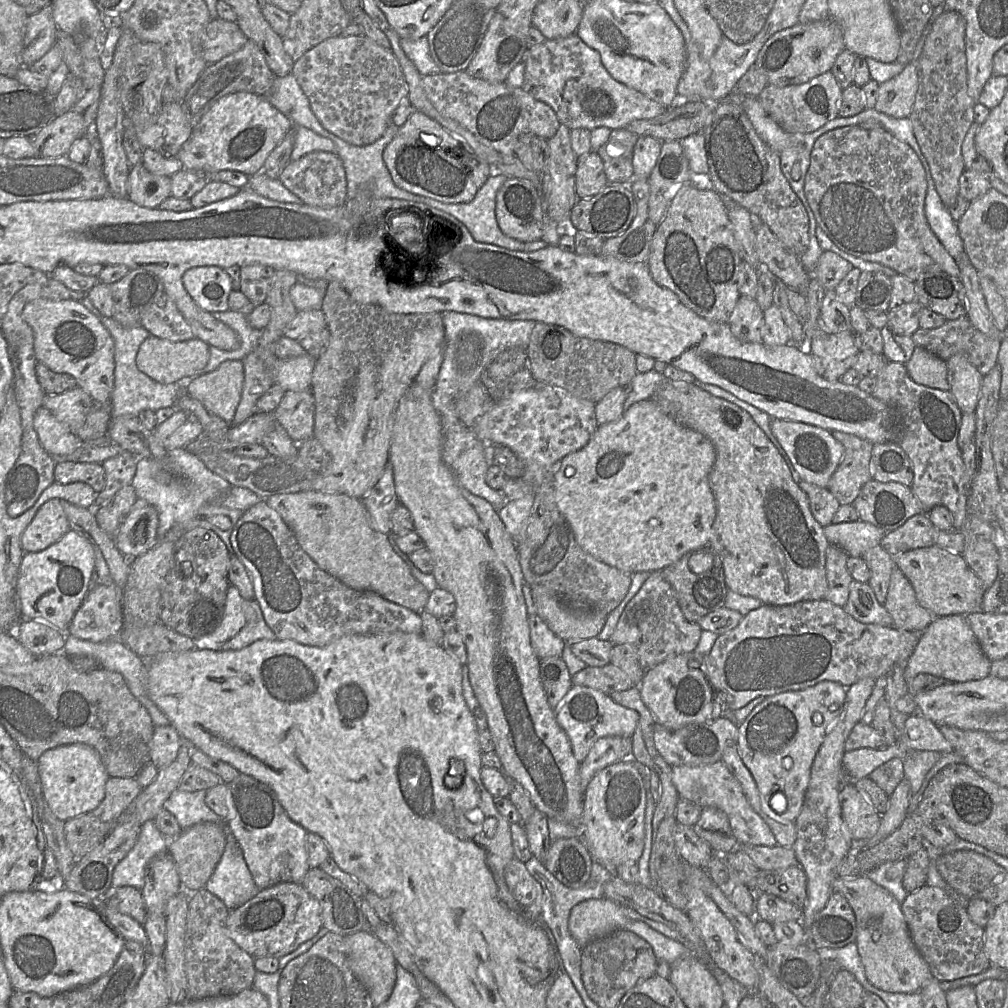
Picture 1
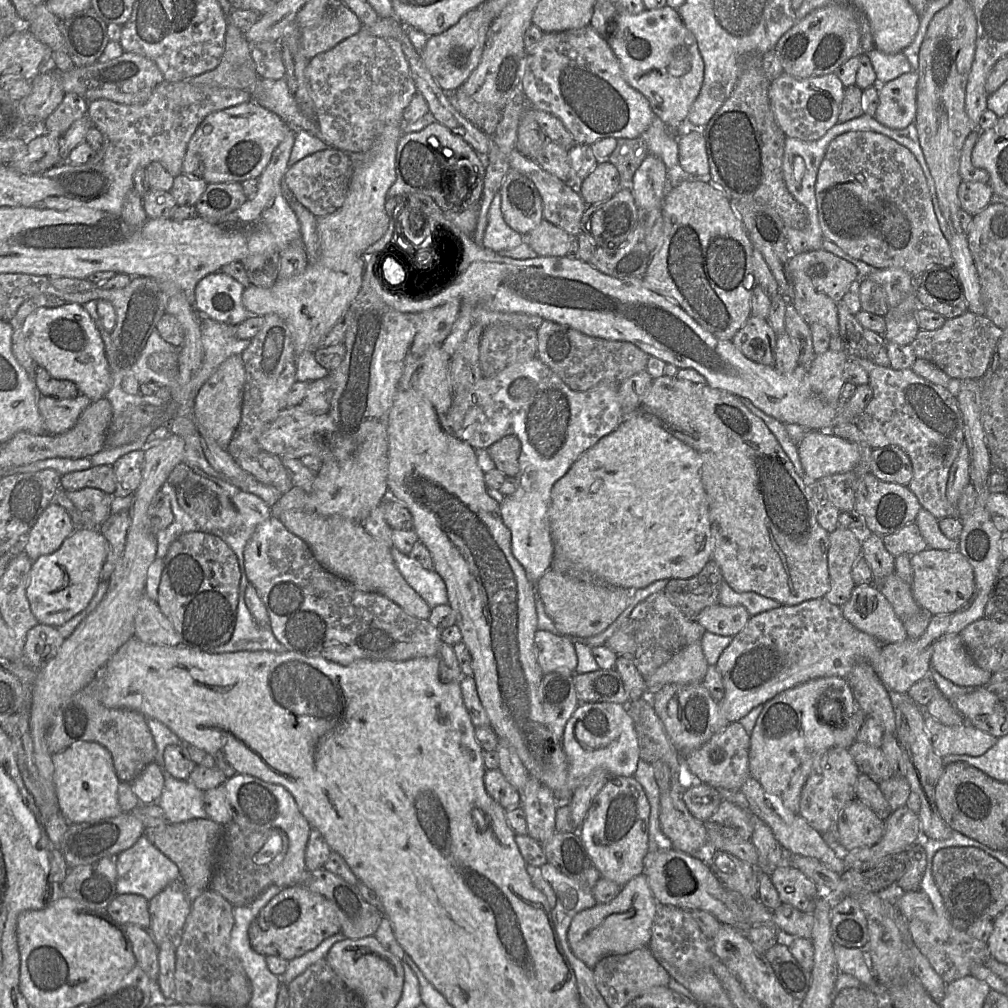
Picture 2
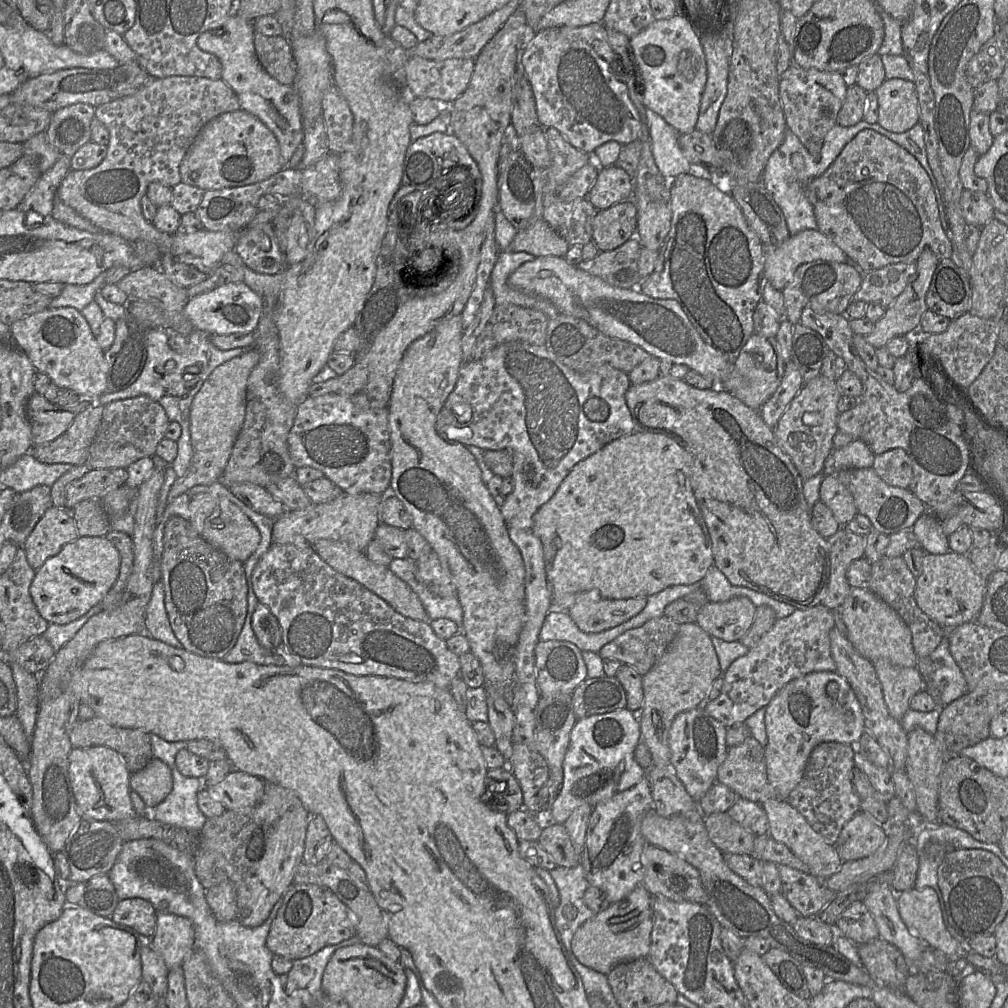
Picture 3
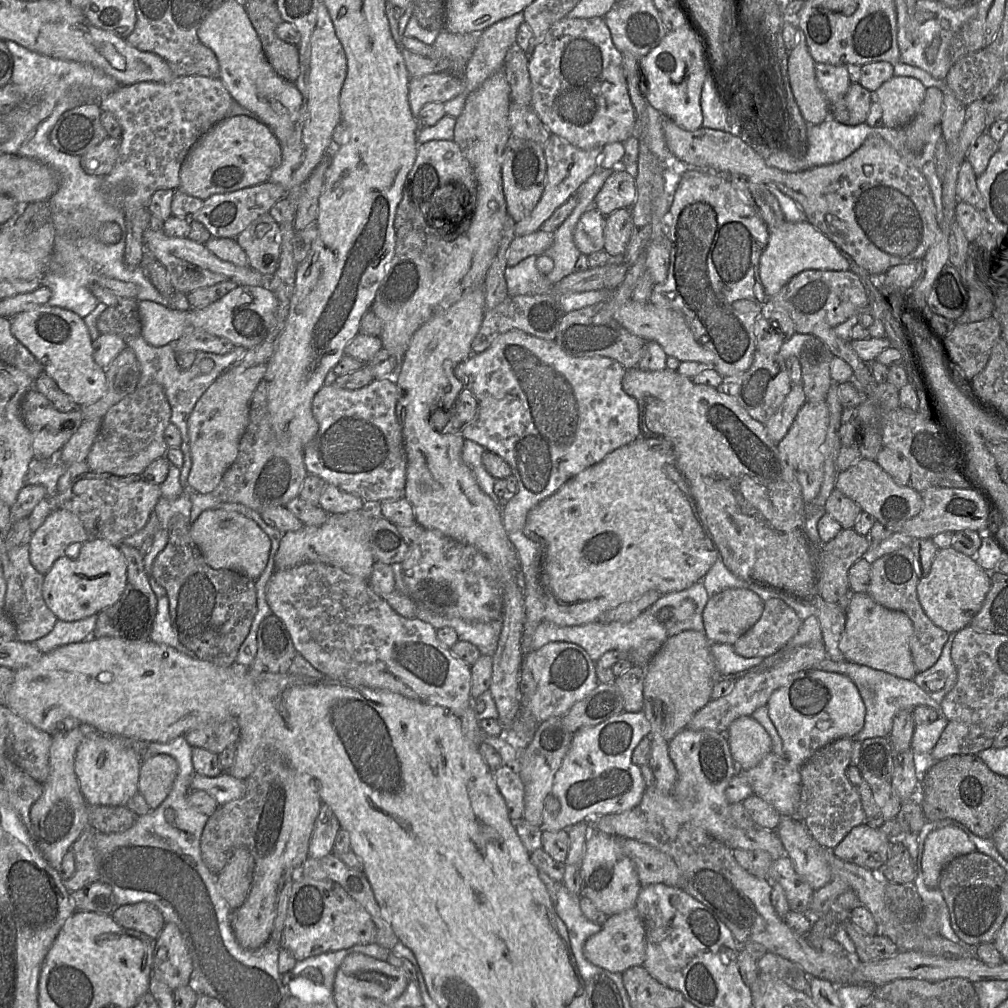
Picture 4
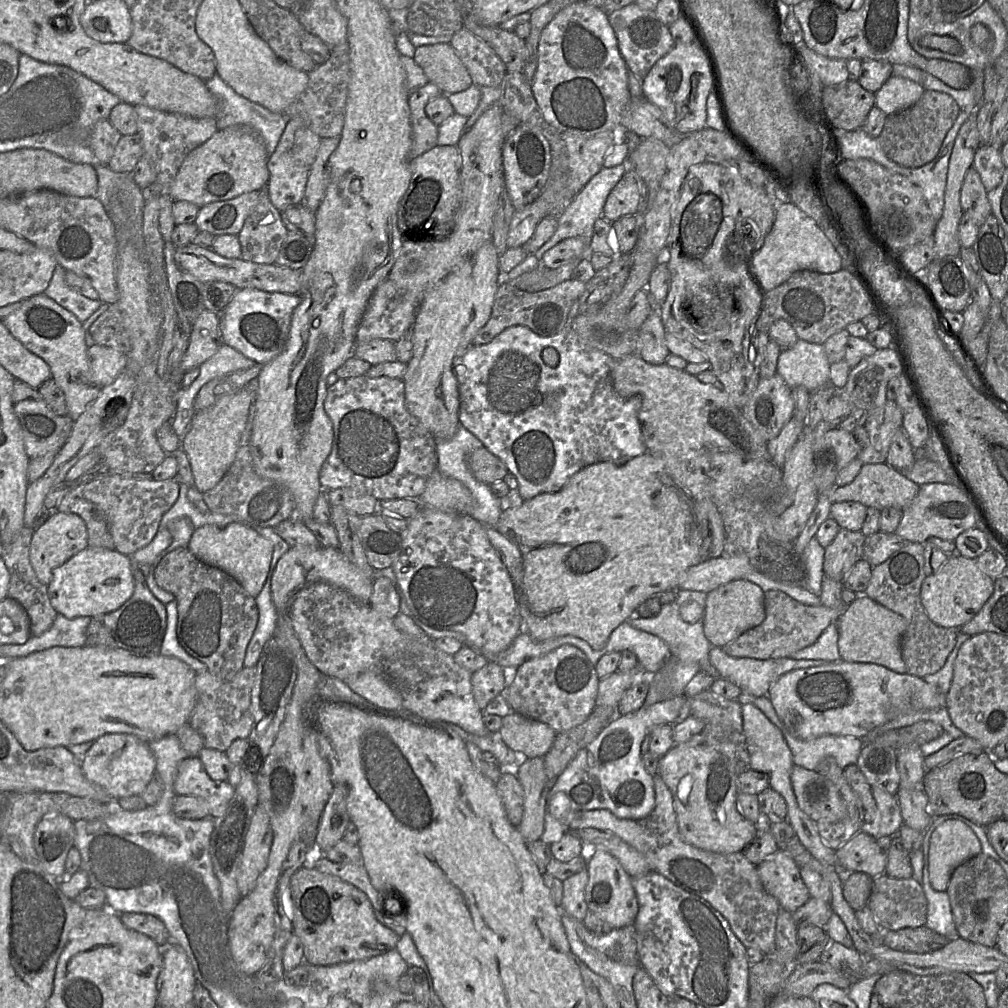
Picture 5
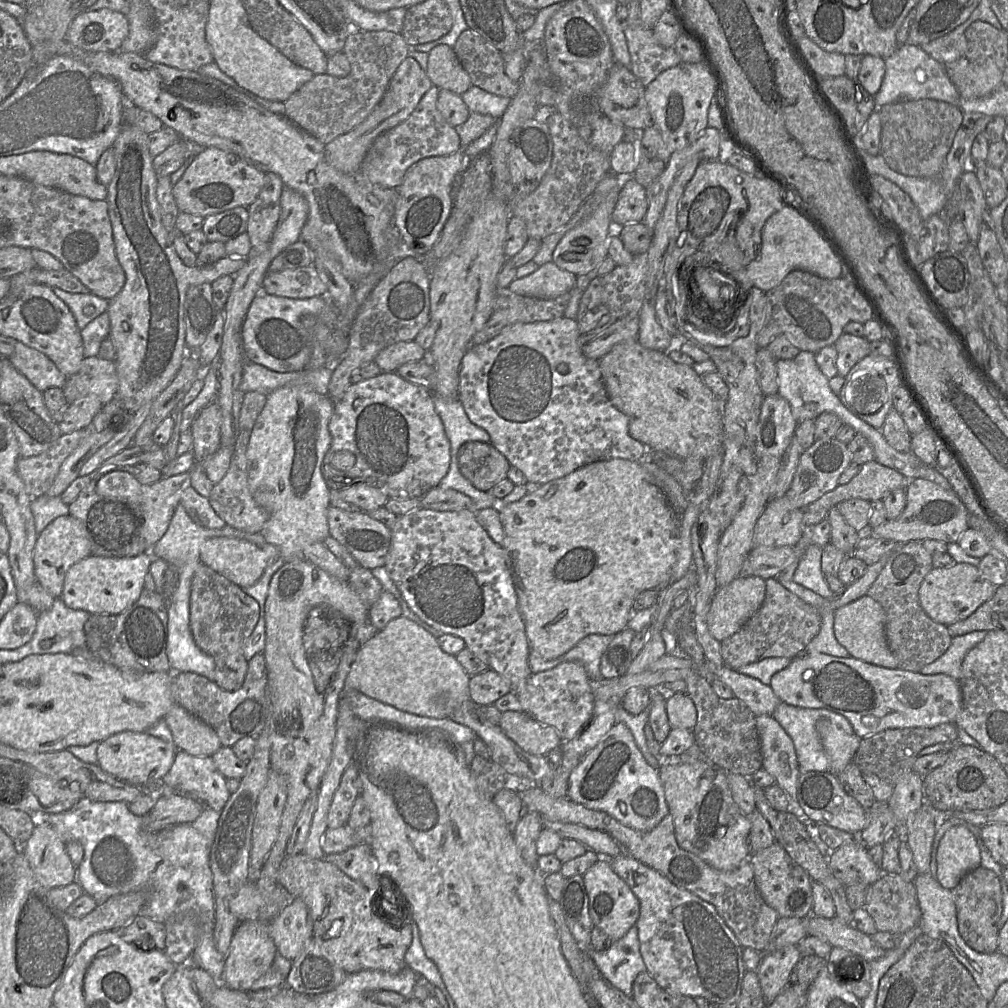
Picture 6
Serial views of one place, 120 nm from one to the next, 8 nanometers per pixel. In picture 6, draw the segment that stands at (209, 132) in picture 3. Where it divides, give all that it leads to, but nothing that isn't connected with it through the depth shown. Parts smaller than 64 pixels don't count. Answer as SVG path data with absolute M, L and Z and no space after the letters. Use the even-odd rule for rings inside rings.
M216 147L204 148L194 157L172 193L179 212L201 217L218 214L235 207L249 207L265 183L265 172L247 160Z

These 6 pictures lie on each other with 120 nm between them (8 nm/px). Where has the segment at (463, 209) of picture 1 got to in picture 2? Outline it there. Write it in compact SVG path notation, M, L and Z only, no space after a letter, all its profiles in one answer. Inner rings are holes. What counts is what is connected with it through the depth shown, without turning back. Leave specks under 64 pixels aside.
M497 193L488 210L488 222L483 236L483 246L495 252L517 247L524 236L513 230L504 220L501 195Z

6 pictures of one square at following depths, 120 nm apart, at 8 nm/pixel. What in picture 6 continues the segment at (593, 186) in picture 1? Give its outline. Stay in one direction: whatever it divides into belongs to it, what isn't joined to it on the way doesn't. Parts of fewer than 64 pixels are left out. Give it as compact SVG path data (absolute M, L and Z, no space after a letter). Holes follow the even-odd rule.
M633 177L622 187L612 213L612 223L642 222L648 210L646 188Z

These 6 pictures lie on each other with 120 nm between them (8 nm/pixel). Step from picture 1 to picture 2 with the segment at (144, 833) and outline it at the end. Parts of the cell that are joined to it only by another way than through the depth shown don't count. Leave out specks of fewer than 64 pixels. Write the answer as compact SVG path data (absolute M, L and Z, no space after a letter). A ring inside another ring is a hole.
M144 834L129 849L117 856L116 890L118 894L138 894L148 901L168 884L180 880L177 865L162 853Z

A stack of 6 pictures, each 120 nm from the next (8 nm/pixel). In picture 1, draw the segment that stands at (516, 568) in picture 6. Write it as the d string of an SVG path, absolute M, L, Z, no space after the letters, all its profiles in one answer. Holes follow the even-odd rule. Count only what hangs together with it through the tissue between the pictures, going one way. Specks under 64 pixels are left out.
M655 398L633 404L616 421L599 425L585 447L565 456L554 469L555 499L561 514L569 523L577 543L597 560L631 575L645 571L661 571L682 556L698 549L707 549L710 530L716 517L716 501L709 484L709 474L714 465L716 452L713 444L702 434L686 428L666 413Z

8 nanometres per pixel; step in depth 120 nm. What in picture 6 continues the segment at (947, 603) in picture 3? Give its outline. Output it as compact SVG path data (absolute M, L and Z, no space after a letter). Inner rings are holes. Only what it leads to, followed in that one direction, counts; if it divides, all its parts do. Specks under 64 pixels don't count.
M954 563L946 568L933 568L925 576L919 589L919 603L934 622L948 626L969 617L993 596L995 588L981 575L976 566Z

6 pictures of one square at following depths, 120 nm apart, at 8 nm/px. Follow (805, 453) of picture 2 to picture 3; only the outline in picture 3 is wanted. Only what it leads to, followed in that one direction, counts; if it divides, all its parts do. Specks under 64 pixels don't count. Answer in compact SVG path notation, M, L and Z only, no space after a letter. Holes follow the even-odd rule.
M854 439L847 446L831 451L823 473L836 474L846 469L871 468L874 457L875 454L861 439Z

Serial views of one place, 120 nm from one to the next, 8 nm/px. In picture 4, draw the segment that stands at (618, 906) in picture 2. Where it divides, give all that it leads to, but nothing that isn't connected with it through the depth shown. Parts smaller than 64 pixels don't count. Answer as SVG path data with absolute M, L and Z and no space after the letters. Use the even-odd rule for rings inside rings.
M635 907L609 916L601 930L587 939L584 956L595 966L614 973L623 973L645 961L646 935L643 921Z

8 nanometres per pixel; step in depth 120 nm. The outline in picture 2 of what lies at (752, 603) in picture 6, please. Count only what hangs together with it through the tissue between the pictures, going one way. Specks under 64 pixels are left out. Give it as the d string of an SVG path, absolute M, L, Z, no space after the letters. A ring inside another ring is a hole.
M715 604L702 610L697 622L708 632L734 637L747 624L750 614L744 606Z

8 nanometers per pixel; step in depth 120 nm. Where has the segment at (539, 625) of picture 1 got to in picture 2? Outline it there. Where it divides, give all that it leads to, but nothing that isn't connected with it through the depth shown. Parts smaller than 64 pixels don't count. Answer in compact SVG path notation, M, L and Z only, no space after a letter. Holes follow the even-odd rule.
M537 630L534 636L534 653L543 674L554 671L574 674L578 660L570 638Z

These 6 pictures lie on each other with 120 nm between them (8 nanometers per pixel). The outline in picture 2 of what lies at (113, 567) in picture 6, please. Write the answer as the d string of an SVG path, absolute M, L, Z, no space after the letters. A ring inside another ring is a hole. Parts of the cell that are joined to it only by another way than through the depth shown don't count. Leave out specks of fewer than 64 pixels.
M76 528L55 552L44 555L33 561L26 596L30 609L41 624L59 627L86 608L101 578L101 570L108 553L108 544L104 536L95 528Z

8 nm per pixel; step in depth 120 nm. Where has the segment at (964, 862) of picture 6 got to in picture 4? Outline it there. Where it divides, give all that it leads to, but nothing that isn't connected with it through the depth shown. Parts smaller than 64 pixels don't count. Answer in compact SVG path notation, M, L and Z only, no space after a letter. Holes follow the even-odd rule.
M947 826L936 829L927 836L922 856L924 882L937 888L945 866L954 858L976 851L975 844L961 829Z

